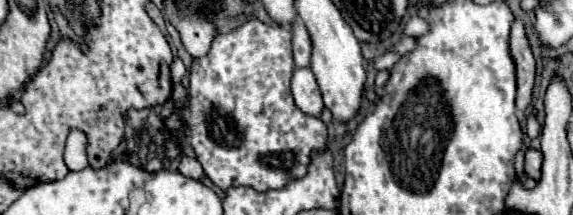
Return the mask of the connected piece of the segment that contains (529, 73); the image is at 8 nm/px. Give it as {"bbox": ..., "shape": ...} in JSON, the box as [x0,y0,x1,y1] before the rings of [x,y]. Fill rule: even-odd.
{"bbox":[510,20,536,110],"shape":[[[520,20],[514,22],[512,32],[510,32],[510,52],[516,62],[516,78],[518,78],[516,106],[518,110],[526,110],[532,98],[532,88],[534,88],[534,78],[536,78],[536,60],[530,50],[524,24]]]}

